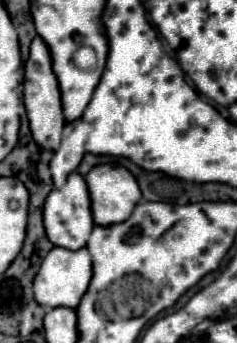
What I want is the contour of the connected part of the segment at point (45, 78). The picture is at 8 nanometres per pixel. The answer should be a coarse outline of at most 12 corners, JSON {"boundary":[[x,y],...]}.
{"boundary":[[39,36],[23,100],[35,142],[57,150],[65,126],[51,52]]}

